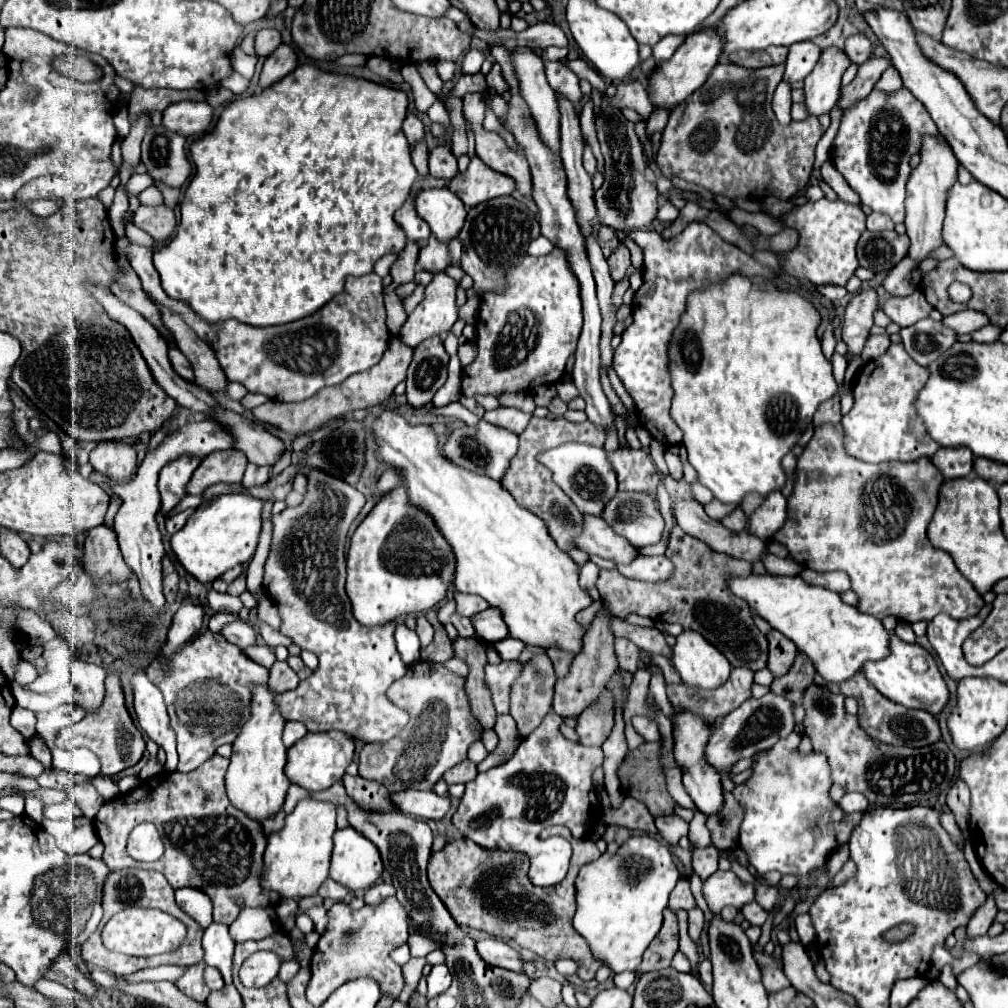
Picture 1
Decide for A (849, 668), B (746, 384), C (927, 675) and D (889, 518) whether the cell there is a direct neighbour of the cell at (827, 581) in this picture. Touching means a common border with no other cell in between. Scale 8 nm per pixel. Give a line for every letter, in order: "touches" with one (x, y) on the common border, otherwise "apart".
A: touches (818, 585)
B: apart
C: apart
D: touches (830, 571)

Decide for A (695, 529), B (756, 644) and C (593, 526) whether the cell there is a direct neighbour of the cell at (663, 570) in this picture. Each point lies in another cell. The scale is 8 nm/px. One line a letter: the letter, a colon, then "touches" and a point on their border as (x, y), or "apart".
A: apart
B: touches (648, 581)
C: touches (628, 563)

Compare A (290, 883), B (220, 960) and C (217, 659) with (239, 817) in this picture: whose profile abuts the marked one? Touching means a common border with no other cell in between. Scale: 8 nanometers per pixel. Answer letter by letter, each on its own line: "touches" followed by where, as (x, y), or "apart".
A: touches (263, 870)
B: touches (220, 923)
C: touches (196, 768)

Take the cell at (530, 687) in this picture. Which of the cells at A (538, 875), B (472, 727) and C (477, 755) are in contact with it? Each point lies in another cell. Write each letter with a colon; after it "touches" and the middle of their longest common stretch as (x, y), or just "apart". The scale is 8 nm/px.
A: touches (537, 726)
B: apart
C: apart

